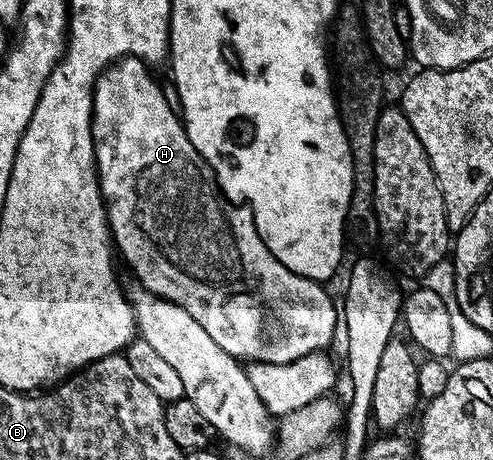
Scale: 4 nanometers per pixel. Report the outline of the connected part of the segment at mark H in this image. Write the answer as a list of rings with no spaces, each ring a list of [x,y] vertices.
[[[122,58],[100,73],[96,87],[92,90],[92,140],[96,157],[96,175],[100,178],[100,194],[104,198],[104,211],[108,214],[108,228],[112,231],[112,240],[119,257],[121,254],[125,264],[136,273],[135,281],[139,285],[160,298],[186,308],[186,312],[190,312],[190,316],[194,316],[194,320],[198,320],[198,324],[206,328],[206,333],[214,339],[214,344],[218,344],[222,352],[234,356],[241,363],[290,364],[302,356],[327,351],[332,337],[338,334],[337,303],[336,306],[332,303],[331,296],[324,291],[325,287],[321,283],[298,276],[290,272],[290,268],[283,266],[266,248],[266,244],[257,232],[251,210],[243,204],[230,204],[228,199],[220,193],[214,172],[204,163],[202,156],[194,148],[194,144],[190,144],[188,134],[184,131],[181,115],[174,109],[170,98],[170,103],[168,103],[163,88],[152,79],[148,70],[149,67],[139,58]]]

